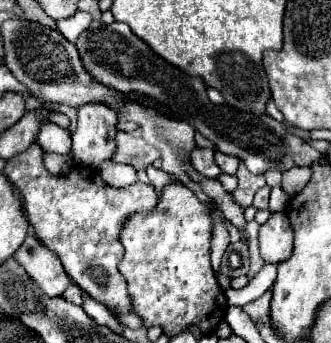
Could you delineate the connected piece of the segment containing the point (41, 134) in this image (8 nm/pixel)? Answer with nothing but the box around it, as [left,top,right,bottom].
[36,122,70,156]

